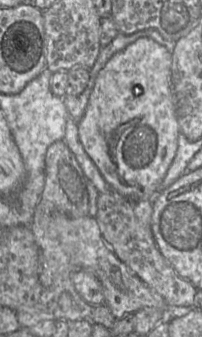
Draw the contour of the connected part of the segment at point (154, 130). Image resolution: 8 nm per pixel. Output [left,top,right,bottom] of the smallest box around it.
[78,38,180,200]

